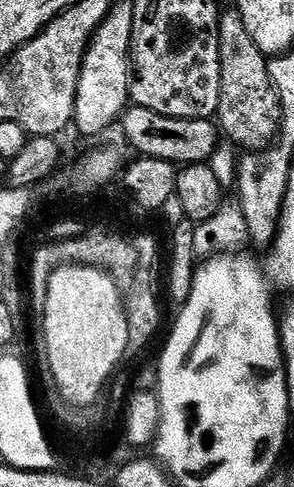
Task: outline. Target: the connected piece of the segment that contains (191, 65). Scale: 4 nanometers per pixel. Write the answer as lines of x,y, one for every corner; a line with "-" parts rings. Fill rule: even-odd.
138,25
138,33
132,33
131,49
142,49
138,53
138,83
131,83
130,99
135,106
145,107
166,118
209,119
217,114
220,108
220,36
215,35
210,41
202,41
194,49
184,51
162,51
154,43
146,43
144,31
-
186,105
212,105
212,107
186,107

